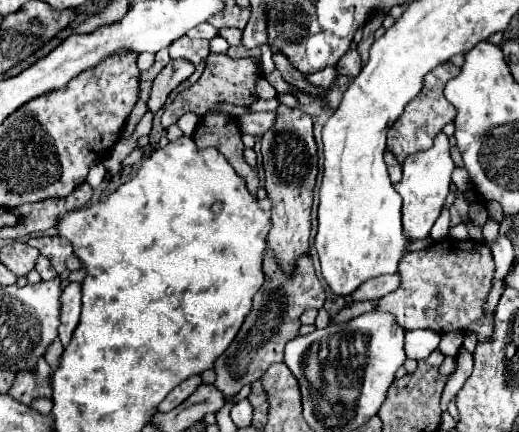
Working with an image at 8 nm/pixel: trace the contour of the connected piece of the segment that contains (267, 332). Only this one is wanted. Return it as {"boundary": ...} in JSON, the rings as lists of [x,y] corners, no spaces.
{"boundary":[[[266,247],[264,283],[254,295],[252,311],[242,323],[232,345],[218,357],[214,365],[218,375],[214,385],[226,395],[228,401],[234,399],[234,395],[244,385],[258,381],[272,363],[278,363],[284,359],[284,345],[298,335],[300,315],[310,307],[322,307],[324,299],[326,299],[324,287],[314,273],[310,255],[298,259],[298,269],[294,269],[294,277],[286,277],[286,273],[278,269],[278,261],[274,261],[274,253],[270,253],[270,247]]]}

